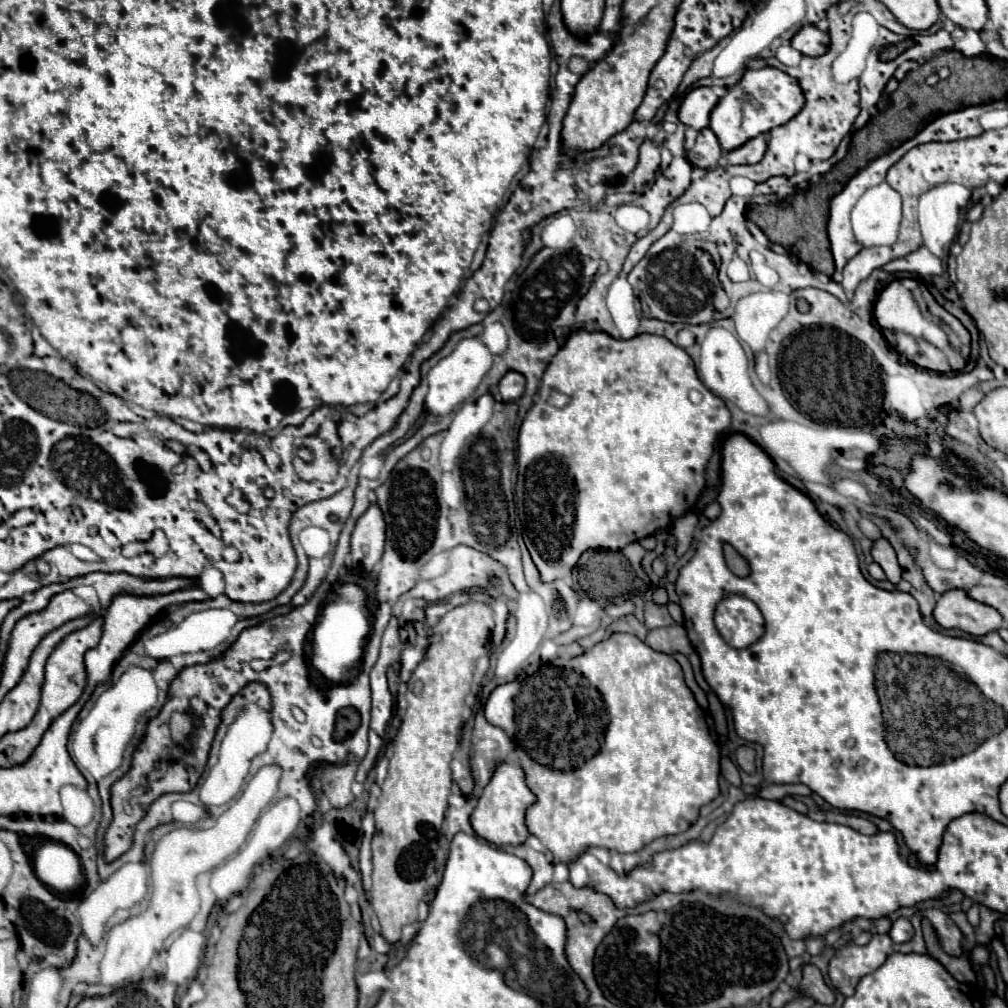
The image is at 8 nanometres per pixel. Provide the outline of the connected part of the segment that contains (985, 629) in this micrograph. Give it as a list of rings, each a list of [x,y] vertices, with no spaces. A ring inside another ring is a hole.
[[[963,589],[943,593],[933,609],[933,617],[943,629],[961,629],[973,637],[983,637],[1003,623],[997,609],[973,601]]]

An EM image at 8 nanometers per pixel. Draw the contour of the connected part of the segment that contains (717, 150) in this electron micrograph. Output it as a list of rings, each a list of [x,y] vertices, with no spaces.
[[[701,129],[699,135],[697,135],[697,141],[693,145],[693,149],[685,151],[685,159],[699,167],[699,169],[707,169],[707,167],[713,167],[717,165],[719,157],[721,157],[721,147],[719,147],[719,141],[715,137],[715,133],[711,129]]]

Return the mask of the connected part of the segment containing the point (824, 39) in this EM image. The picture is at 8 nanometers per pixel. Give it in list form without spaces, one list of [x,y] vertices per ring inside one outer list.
[[[805,25],[791,41],[795,49],[799,49],[803,55],[823,55],[829,47],[829,35],[825,31],[819,31],[815,25]]]

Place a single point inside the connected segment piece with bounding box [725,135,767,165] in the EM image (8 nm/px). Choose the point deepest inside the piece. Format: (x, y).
(750, 153)

